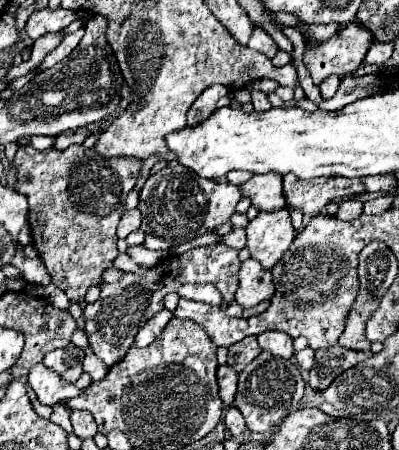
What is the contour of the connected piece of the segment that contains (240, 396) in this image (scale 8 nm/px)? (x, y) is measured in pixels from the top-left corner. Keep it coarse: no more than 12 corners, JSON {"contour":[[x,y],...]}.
{"contour":[[262,352],[238,380],[252,432],[278,424],[304,396],[294,360]]}

